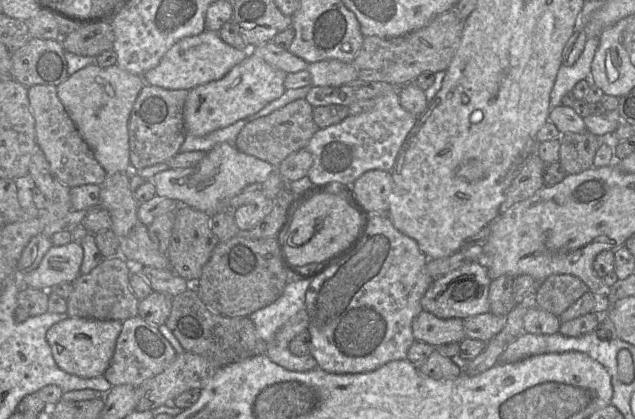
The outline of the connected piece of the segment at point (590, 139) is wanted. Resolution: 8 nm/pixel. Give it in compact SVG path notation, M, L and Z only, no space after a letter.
M566 133L559 137L559 163L567 174L578 174L593 167L603 139L591 133Z

